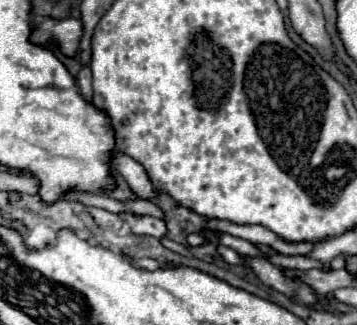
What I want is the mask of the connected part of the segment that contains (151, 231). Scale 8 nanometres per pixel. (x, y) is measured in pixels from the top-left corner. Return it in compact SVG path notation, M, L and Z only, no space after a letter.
M119 214L123 220L127 220L133 228L135 234L149 234L149 236L155 236L155 238L163 238L165 236L165 222L159 220L159 218L153 218L153 216L133 216L133 214Z

